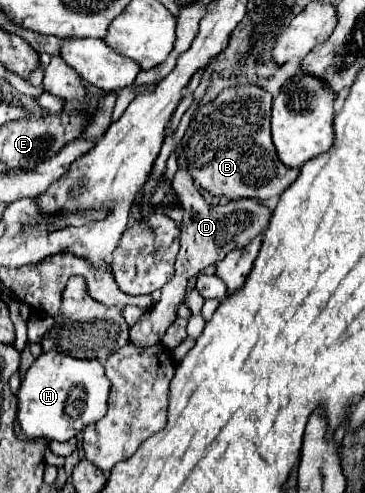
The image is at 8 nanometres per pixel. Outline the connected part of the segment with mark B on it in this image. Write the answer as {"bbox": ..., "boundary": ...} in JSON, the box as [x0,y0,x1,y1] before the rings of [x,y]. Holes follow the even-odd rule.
{"bbox":[177,84,299,200],"boundary":[[[245,84],[237,88],[225,88],[213,102],[199,108],[191,120],[181,144],[177,148],[179,166],[187,168],[201,190],[217,198],[255,198],[269,200],[281,196],[289,184],[295,182],[299,170],[287,168],[275,152],[269,114],[273,96],[259,86]],[[243,124],[249,124],[249,150],[241,150],[237,142],[243,134]]]}

